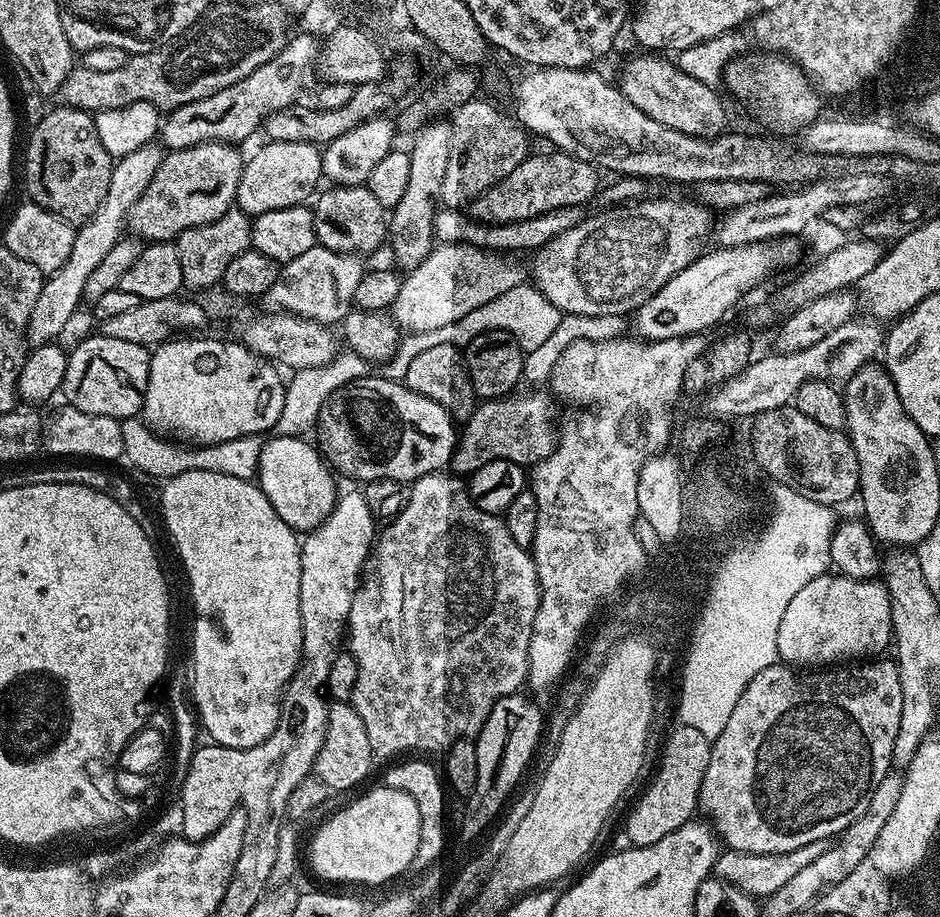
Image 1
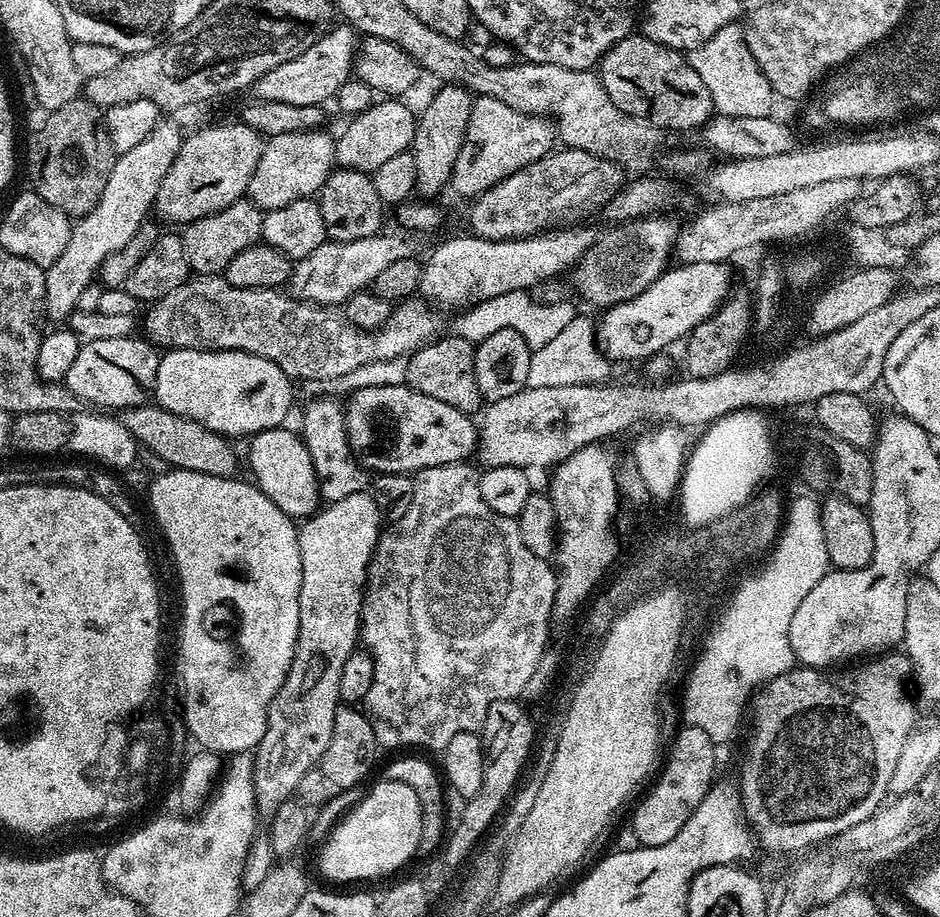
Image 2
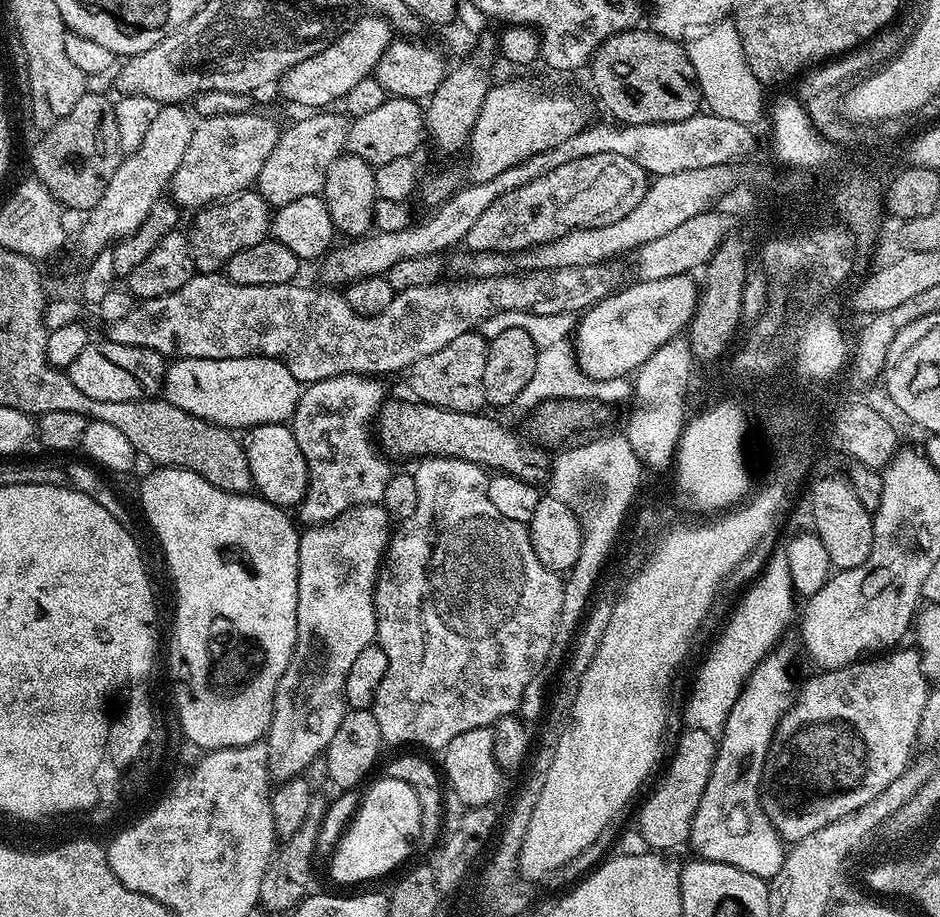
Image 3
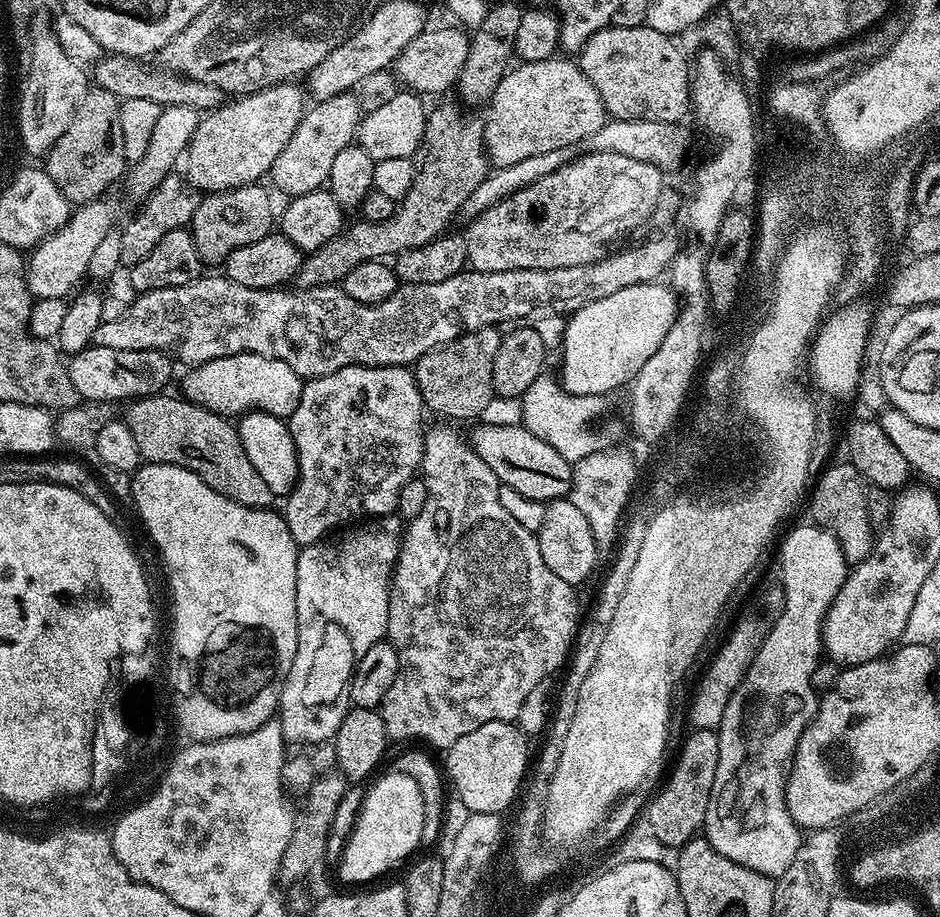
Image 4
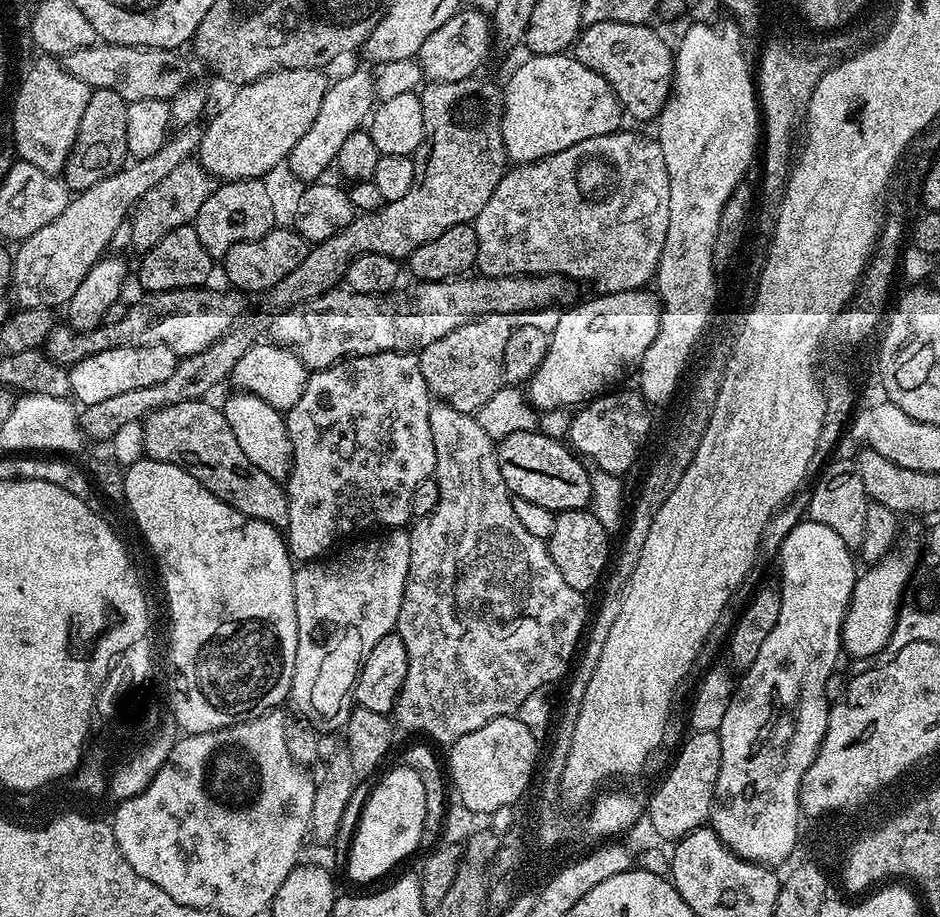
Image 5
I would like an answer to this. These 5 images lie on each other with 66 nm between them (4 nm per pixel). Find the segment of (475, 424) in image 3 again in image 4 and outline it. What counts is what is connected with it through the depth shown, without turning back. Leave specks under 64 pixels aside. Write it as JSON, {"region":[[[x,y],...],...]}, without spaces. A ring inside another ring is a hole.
{"region":[[[480,422],[470,435],[472,449],[494,470],[501,485],[510,490],[518,490],[518,494],[535,500],[563,500],[572,488],[573,465],[569,464],[550,442],[542,442],[542,438],[534,438],[523,423],[516,424],[484,424]]]}

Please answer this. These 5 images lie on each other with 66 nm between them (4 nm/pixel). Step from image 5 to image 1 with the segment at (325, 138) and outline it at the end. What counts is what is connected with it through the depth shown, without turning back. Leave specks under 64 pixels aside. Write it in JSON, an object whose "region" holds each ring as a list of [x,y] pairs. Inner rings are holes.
{"region":[[[268,140],[265,145],[265,148],[258,149],[252,157],[249,155],[245,159],[242,178],[236,191],[235,207],[241,208],[247,216],[253,218],[270,210],[286,210],[290,206],[307,205],[321,187],[324,175],[322,151],[317,145],[310,142],[273,140]]]}

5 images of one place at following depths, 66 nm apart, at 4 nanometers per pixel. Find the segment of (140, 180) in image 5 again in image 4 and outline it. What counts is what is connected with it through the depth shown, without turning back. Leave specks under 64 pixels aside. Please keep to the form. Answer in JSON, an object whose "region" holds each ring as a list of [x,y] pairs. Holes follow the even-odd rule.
{"region":[[[103,196],[79,205],[67,222],[48,236],[29,253],[25,276],[35,299],[67,297],[68,293],[88,273],[90,260],[99,243],[115,225],[116,204],[110,196]]]}

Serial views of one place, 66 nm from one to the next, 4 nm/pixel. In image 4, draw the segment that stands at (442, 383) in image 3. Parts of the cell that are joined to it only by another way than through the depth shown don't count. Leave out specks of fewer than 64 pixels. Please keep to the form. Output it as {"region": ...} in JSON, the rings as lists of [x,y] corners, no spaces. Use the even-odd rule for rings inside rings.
{"region":[[[496,326],[479,328],[459,336],[440,348],[430,350],[416,361],[414,371],[418,390],[424,399],[424,407],[429,413],[437,412],[448,422],[472,420],[476,422],[494,401],[492,379],[494,378],[494,358],[498,354],[501,329]]]}

